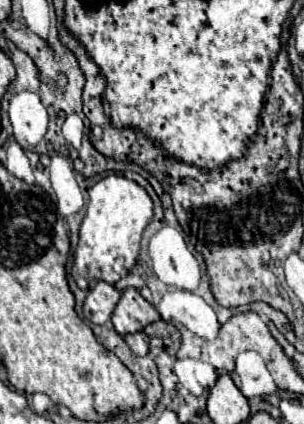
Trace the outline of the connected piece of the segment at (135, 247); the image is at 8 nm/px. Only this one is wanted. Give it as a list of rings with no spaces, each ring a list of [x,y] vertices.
[[[108,175],[100,179],[88,195],[90,203],[80,225],[80,243],[72,267],[72,277],[84,291],[92,289],[100,279],[116,284],[127,276],[138,259],[142,233],[154,217],[154,203],[146,189],[124,175]]]

